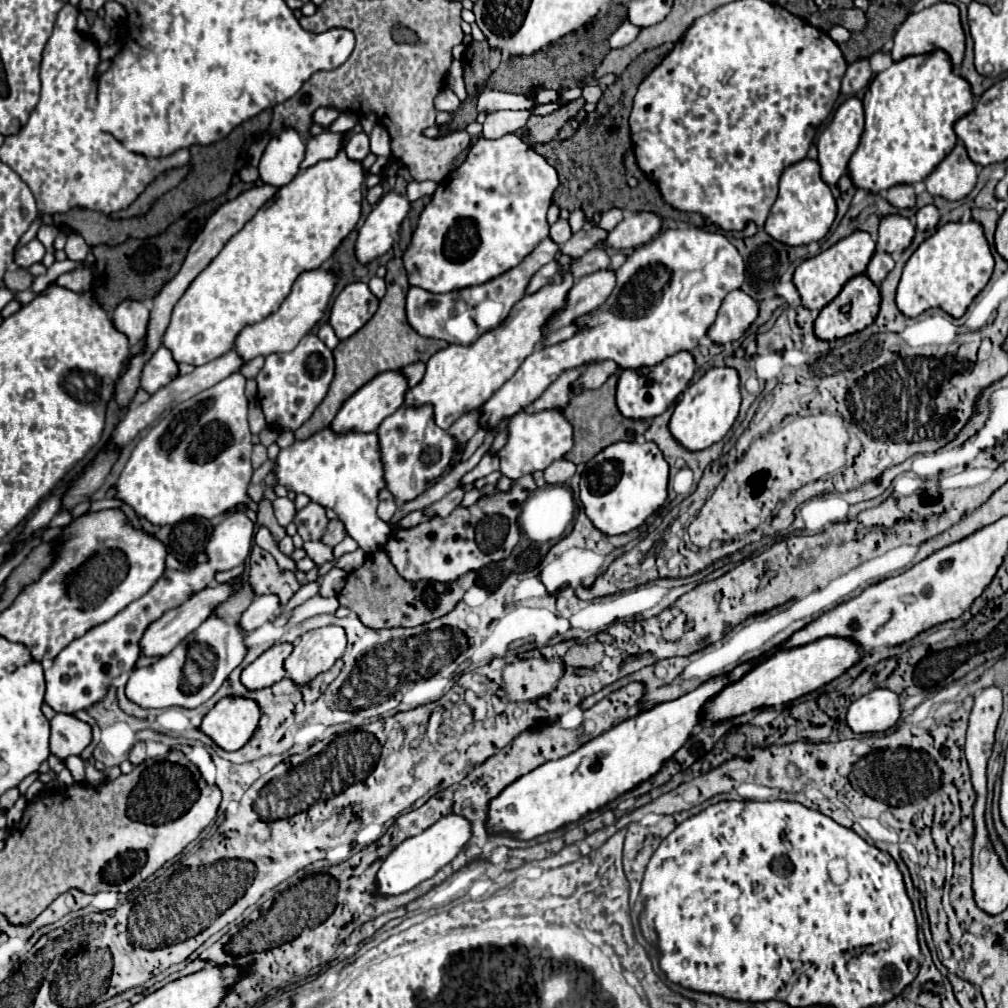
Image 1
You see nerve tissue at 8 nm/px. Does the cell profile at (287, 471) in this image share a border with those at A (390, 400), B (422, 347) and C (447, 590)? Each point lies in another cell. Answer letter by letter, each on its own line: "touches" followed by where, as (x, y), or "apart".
A: touches (350, 430)
B: touches (314, 432)
C: touches (375, 550)

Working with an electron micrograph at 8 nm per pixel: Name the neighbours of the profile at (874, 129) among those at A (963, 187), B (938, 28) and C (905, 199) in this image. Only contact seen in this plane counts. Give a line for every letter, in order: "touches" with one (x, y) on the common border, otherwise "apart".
A: touches (940, 161)
B: touches (930, 51)
C: touches (898, 184)

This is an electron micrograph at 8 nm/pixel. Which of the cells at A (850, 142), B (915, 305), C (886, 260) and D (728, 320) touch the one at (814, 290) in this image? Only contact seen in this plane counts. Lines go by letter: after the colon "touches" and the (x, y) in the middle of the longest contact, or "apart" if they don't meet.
A: apart
B: apart
C: touches (869, 260)
D: apart

